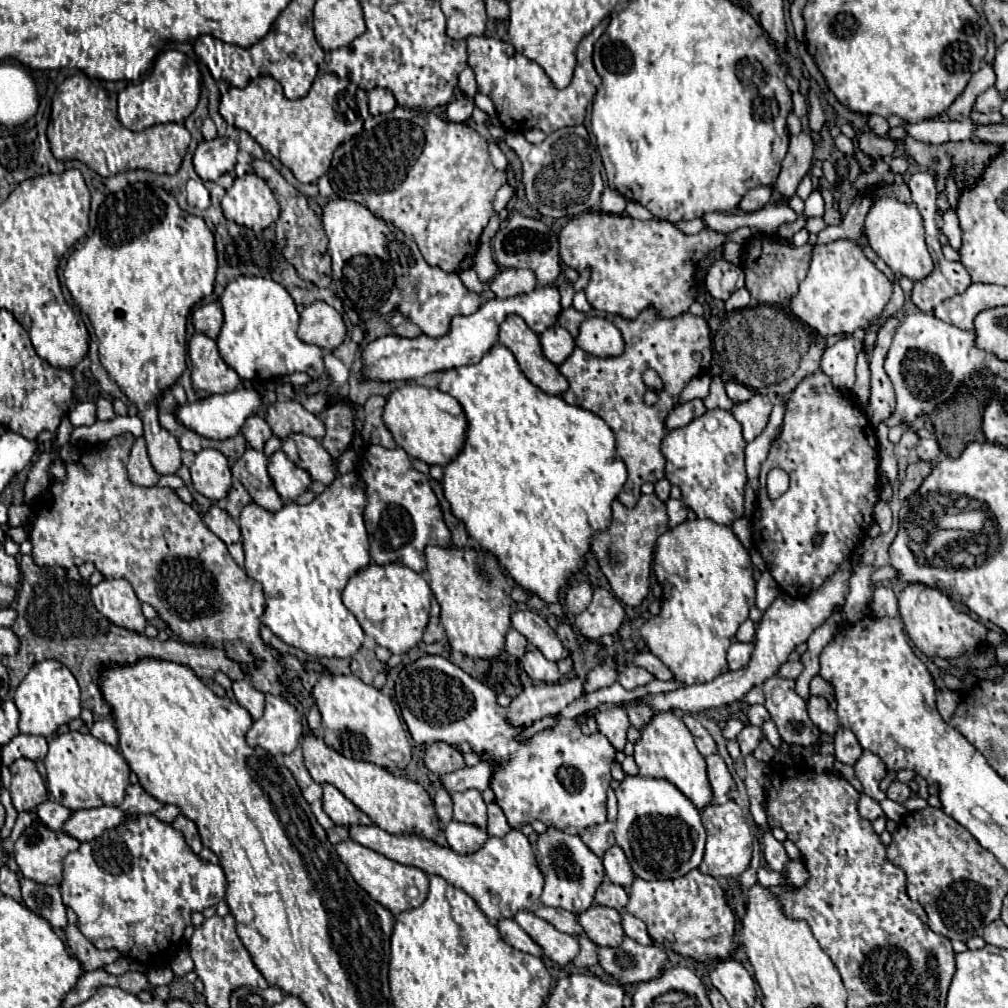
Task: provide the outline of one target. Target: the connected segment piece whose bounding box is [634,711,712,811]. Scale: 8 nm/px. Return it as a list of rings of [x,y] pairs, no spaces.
[[[654,711],[650,723],[644,725],[640,731],[640,739],[634,743],[634,761],[640,769],[642,777],[658,777],[666,779],[676,785],[700,811],[712,801],[710,783],[706,777],[706,763],[704,757],[698,753],[694,737],[690,735],[688,727],[674,711]]]

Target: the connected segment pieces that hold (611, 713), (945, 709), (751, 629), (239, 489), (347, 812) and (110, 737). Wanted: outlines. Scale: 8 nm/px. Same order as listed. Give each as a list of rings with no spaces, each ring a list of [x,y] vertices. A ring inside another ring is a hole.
[[[600,703],[596,707],[594,719],[598,723],[598,731],[608,737],[608,741],[622,751],[626,743],[626,731],[630,727],[630,721],[626,717],[626,711],[614,703]]]
[[[944,689],[938,699],[936,699],[936,705],[938,705],[938,713],[942,715],[942,719],[948,723],[950,717],[954,715],[954,709],[956,709],[956,703],[958,703],[958,695],[950,689]]]
[[[748,619],[748,621],[744,621],[744,623],[738,627],[736,639],[738,639],[738,641],[752,641],[752,639],[754,639],[754,633],[756,633],[756,625]]]
[[[236,479],[236,481],[232,483],[232,489],[230,489],[228,497],[226,497],[226,511],[228,511],[228,515],[230,515],[234,521],[238,521],[240,511],[242,511],[244,505],[248,505],[250,501],[252,501],[250,493],[248,493],[248,491],[242,487],[242,483]]]
[[[324,783],[322,807],[336,825],[372,825],[372,819],[358,809],[350,799],[346,799],[334,785]]]
[[[98,719],[98,721],[94,721],[94,725],[90,727],[90,735],[94,735],[96,739],[100,739],[100,741],[112,745],[112,747],[118,745],[116,727],[114,727],[114,723],[108,721],[108,719]]]

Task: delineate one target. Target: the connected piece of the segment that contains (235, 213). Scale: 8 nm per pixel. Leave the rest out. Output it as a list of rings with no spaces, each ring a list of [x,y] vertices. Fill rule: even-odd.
[[[254,173],[234,181],[232,189],[228,189],[222,199],[222,211],[238,225],[254,229],[258,238],[264,229],[276,223],[280,215],[274,193],[266,181]]]

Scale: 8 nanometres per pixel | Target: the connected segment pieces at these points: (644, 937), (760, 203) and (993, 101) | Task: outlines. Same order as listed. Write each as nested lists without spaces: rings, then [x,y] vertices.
[[[622,911],[620,915],[622,915],[622,929],[624,929],[624,933],[626,933],[628,937],[632,937],[634,941],[638,941],[638,943],[642,943],[642,945],[650,945],[650,943],[652,943],[650,935],[648,935],[648,931],[646,931],[646,925],[644,925],[640,919],[632,917],[632,915],[626,913],[626,911]]]
[[[756,187],[756,189],[750,189],[742,197],[740,209],[744,213],[752,213],[752,211],[758,211],[758,209],[766,207],[770,201],[772,201],[772,187]]]
[[[996,87],[986,89],[982,95],[978,95],[974,103],[974,111],[978,113],[994,113],[994,111],[1000,111],[1000,107],[1002,107],[1002,97],[998,95]]]

